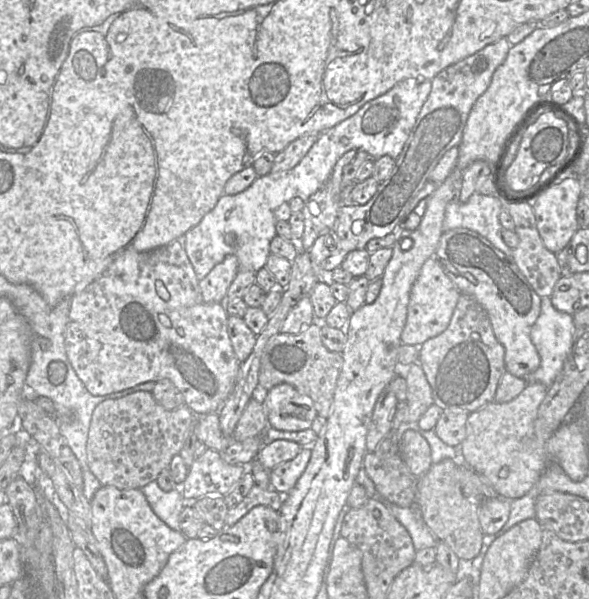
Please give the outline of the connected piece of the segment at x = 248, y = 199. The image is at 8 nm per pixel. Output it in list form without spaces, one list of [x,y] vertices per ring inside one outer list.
[[[408,78],[398,82],[386,93],[364,104],[350,117],[322,131],[308,153],[293,168],[258,176],[244,191],[235,195],[222,195],[201,222],[181,238],[198,280],[203,279],[231,254],[236,255],[239,270],[256,273],[264,268],[271,254],[270,242],[277,235],[274,211],[278,206],[295,197],[308,200],[325,185],[338,159],[349,150],[364,150],[373,159],[388,155],[395,160],[400,155],[431,88],[432,81],[429,78]]]

